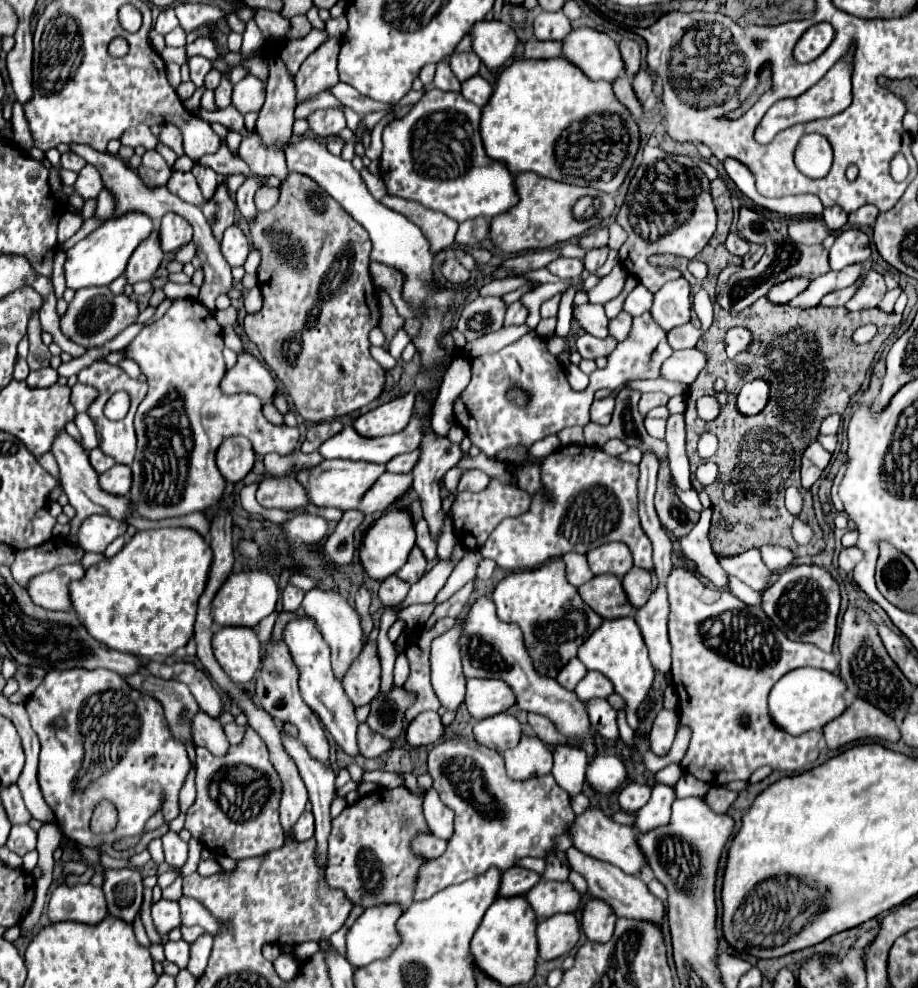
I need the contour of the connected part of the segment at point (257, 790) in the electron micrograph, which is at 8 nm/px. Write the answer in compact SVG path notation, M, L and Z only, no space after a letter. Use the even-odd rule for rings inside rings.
M246 728L244 740L224 756L196 748L196 792L196 800L186 812L184 828L208 850L242 860L262 856L284 844L286 836L278 820L280 780L268 762L266 744L252 728Z

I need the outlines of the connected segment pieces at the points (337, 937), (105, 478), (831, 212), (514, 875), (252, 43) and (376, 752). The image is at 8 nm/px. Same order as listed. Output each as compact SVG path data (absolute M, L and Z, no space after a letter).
M344 926L340 930L332 934L329 939L344 958L346 958L346 935L348 933L348 930L349 928Z
M116 464L114 468L98 476L98 484L108 494L126 496L126 492L130 490L130 466Z
M830 206L830 208L824 208L822 220L826 222L826 226L832 232L836 232L836 230L840 230L848 222L848 214L842 212L842 208L838 208L838 206Z
M510 868L504 872L500 882L500 896L524 896L532 886L536 886L542 880L542 876L528 868Z
M254 20L246 22L246 30L244 30L244 42L242 42L242 56L250 56L252 52L260 50L264 46L264 36L260 32L260 28L254 24Z
M360 724L358 726L358 746L360 746L362 756L380 756L392 748L392 742L378 736L376 732L370 732L368 724Z

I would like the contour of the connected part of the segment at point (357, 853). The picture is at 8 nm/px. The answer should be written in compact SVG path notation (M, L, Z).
M376 788L380 792L374 792L370 796L360 798L356 804L346 806L344 812L332 820L332 832L328 838L328 866L326 866L326 882L332 888L342 888L354 904L362 906L374 906L382 902L394 902L400 906L408 906L412 902L414 892L414 878L424 862L422 858L414 856L410 852L410 838L418 832L428 832L424 816L422 816L422 798L414 796L410 790L396 788Z

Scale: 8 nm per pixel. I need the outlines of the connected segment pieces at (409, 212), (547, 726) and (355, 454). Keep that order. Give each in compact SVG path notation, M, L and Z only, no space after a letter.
M396 196L382 198L382 204L386 204L388 208L400 212L410 222L414 222L422 230L426 240L430 242L432 252L446 250L448 246L454 244L454 234L458 230L458 222L450 220L450 216L422 208L420 204L414 204L410 200L398 200Z
M530 712L528 724L532 726L532 730L538 734L538 738L542 742L546 742L546 744L566 744L566 740L562 740L562 736L558 736L558 732L554 732L554 724L550 724L550 720L546 720L544 716Z
M414 418L410 420L408 428L404 428L402 432L382 438L362 438L354 432L352 426L346 426L342 432L326 440L318 448L318 454L324 460L342 458L342 460L364 460L364 462L384 464L386 460L398 454L416 450L420 438L422 434L418 432L418 422Z

